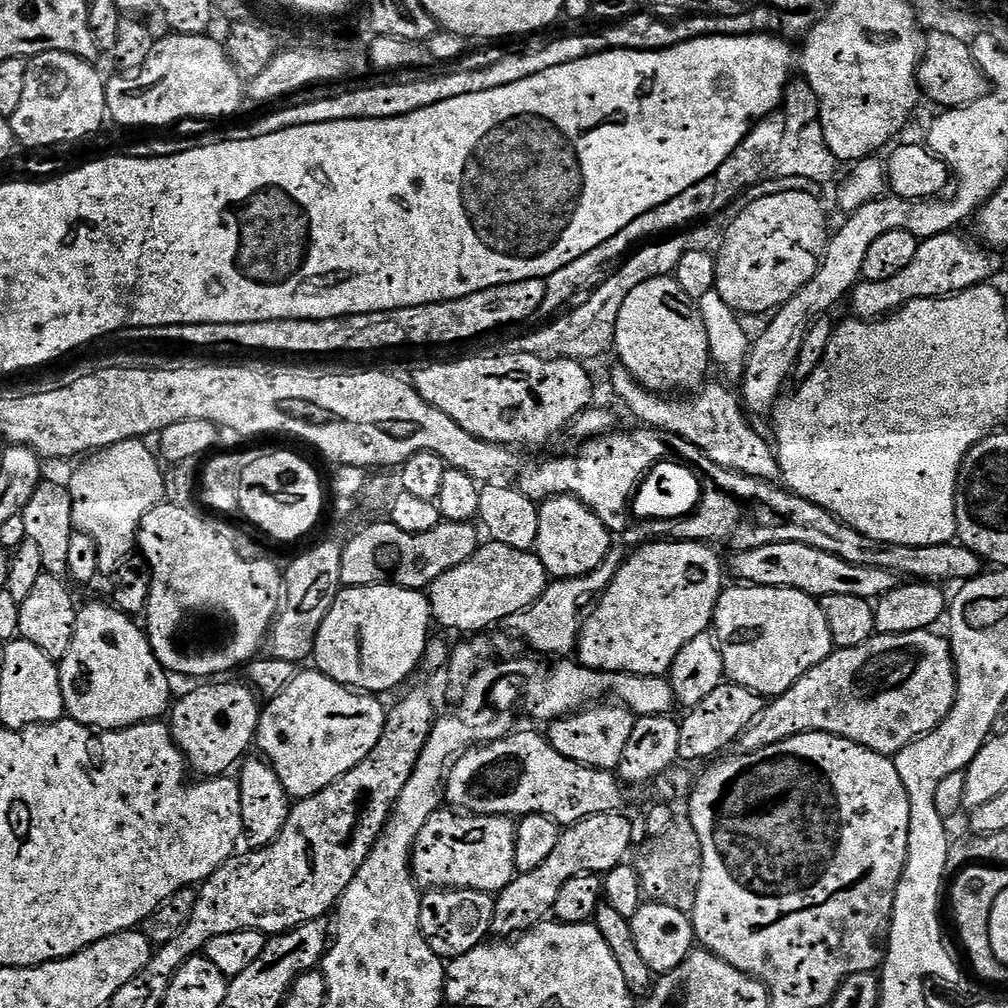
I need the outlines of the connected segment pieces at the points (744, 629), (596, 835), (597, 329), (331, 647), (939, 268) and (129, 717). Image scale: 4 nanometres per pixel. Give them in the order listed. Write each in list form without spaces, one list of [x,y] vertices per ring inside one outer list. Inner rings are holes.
[[[728,586],[720,593],[714,617],[714,635],[716,643],[720,645],[725,677],[731,683],[757,692],[765,698],[786,694],[792,689],[794,682],[798,682],[798,678],[821,664],[834,651],[830,626],[826,626],[826,614],[822,614],[820,600],[793,588],[736,587],[740,588]]]
[[[624,814],[591,816],[579,824],[565,827],[560,833],[558,846],[554,854],[538,866],[538,870],[517,875],[510,886],[503,888],[495,897],[494,922],[491,935],[496,938],[515,938],[531,928],[536,927],[545,919],[544,916],[553,911],[558,902],[558,890],[570,882],[575,876],[589,874],[607,874],[612,868],[625,863],[628,848],[633,847],[632,822]]]
[[[672,234],[664,238],[669,238],[669,240],[661,239],[659,242],[649,243],[652,244],[649,248],[637,247],[623,261],[625,264],[609,280],[602,281],[593,290],[589,300],[582,301],[573,312],[565,311],[563,314],[557,315],[552,320],[553,324],[548,324],[545,328],[538,329],[537,332],[528,332],[525,336],[518,337],[517,340],[506,341],[502,346],[503,351],[547,354],[552,358],[567,358],[581,362],[596,360],[599,356],[606,355],[607,352],[609,355],[616,342],[618,310],[622,310],[622,302],[626,298],[626,294],[630,294],[630,290],[634,290],[634,286],[642,286],[642,282],[646,282],[651,276],[669,275],[670,270],[675,269],[677,262],[682,258],[682,254],[688,252],[688,236],[686,234],[678,235],[680,234]],[[660,242],[661,244],[656,244]],[[564,314],[565,316],[562,316]]]
[[[393,584],[344,588],[337,591],[336,599],[316,635],[311,654],[311,659],[316,660],[315,671],[361,694],[392,692],[416,667],[421,667],[430,639],[428,627],[433,627],[433,624],[432,607],[428,605],[428,597],[423,591]]]
[[[953,230],[921,240],[918,254],[914,254],[910,266],[904,267],[899,274],[894,274],[894,278],[886,278],[886,282],[861,279],[850,293],[852,308],[856,311],[853,313],[861,320],[874,320],[887,316],[902,305],[909,304],[911,300],[955,296],[957,292],[967,292],[980,284],[988,284],[991,276],[1000,268],[1000,260],[996,257],[999,255],[981,246],[975,239],[967,240],[960,234]]]
[[[111,603],[105,604],[88,604],[79,609],[74,622],[74,638],[70,642],[70,650],[66,650],[66,654],[60,659],[60,681],[62,682],[62,698],[64,699],[64,711],[71,719],[76,720],[80,724],[85,724],[93,730],[115,730],[117,728],[129,728],[135,724],[143,724],[145,722],[156,722],[161,719],[160,716],[169,711],[170,701],[173,699],[172,688],[168,685],[170,679],[169,673],[158,662],[158,658],[154,654],[154,650],[150,646],[145,629],[136,625],[137,621],[133,617],[128,616],[119,608]]]

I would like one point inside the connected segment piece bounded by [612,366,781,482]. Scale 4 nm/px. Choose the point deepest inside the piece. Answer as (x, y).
(713, 419)

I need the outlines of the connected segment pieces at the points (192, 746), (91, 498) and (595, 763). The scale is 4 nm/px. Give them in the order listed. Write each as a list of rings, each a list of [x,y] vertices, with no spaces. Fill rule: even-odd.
[[[224,682],[201,683],[204,684],[201,688],[196,688],[193,692],[186,693],[180,701],[177,699],[170,708],[172,736],[180,747],[180,753],[186,757],[187,767],[191,771],[193,768],[198,774],[197,777],[200,778],[220,778],[231,773],[228,771],[232,767],[235,769],[249,755],[248,747],[250,749],[253,747],[256,731],[258,731],[262,704],[257,693],[242,682],[241,684],[220,683]]]
[[[143,439],[123,440],[89,455],[66,480],[72,499],[72,527],[94,540],[100,572],[115,573],[116,567],[137,547],[136,535],[142,518],[154,506],[165,503],[165,469],[157,453],[147,448]]]
[[[608,703],[549,723],[546,731],[548,743],[554,746],[554,750],[558,750],[558,754],[562,754],[562,758],[570,758],[570,762],[584,764],[587,768],[619,769],[626,742],[630,742],[630,730],[634,730],[637,717],[626,708]]]

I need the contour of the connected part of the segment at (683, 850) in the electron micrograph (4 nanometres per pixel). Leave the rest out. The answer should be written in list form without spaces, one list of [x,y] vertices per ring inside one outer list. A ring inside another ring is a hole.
[[[676,818],[665,833],[651,837],[639,852],[634,867],[641,893],[653,904],[674,906],[674,910],[692,913],[702,882],[702,842],[698,842],[691,820]]]

